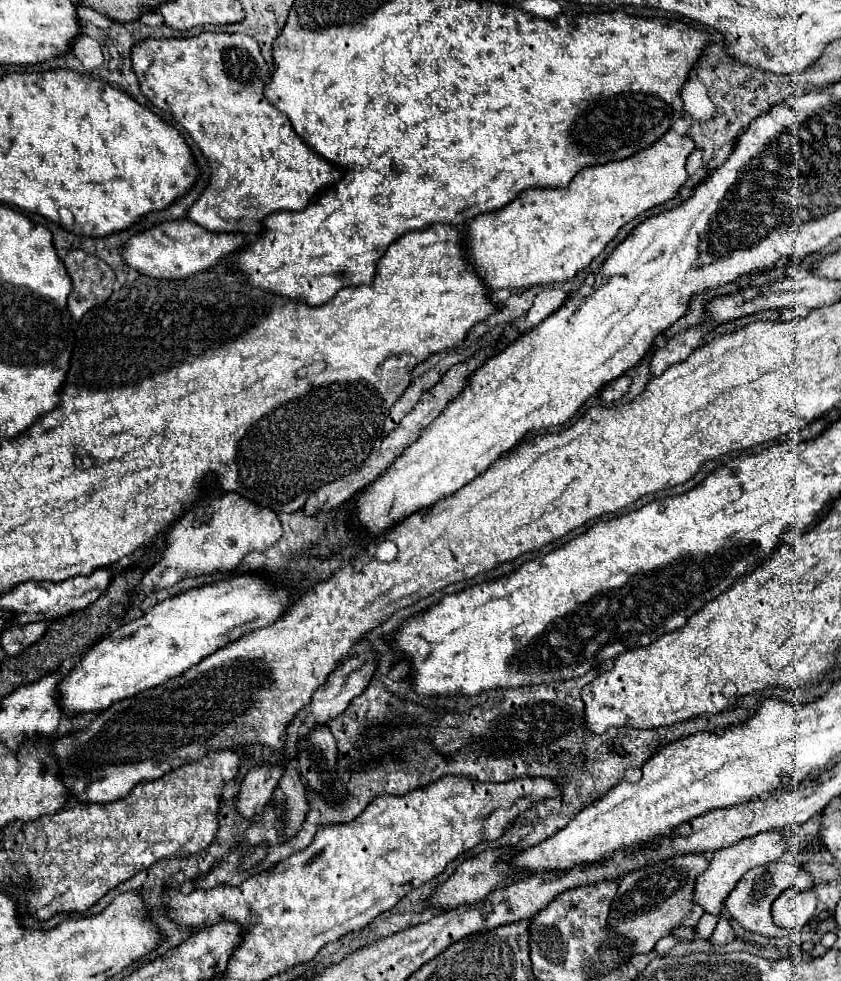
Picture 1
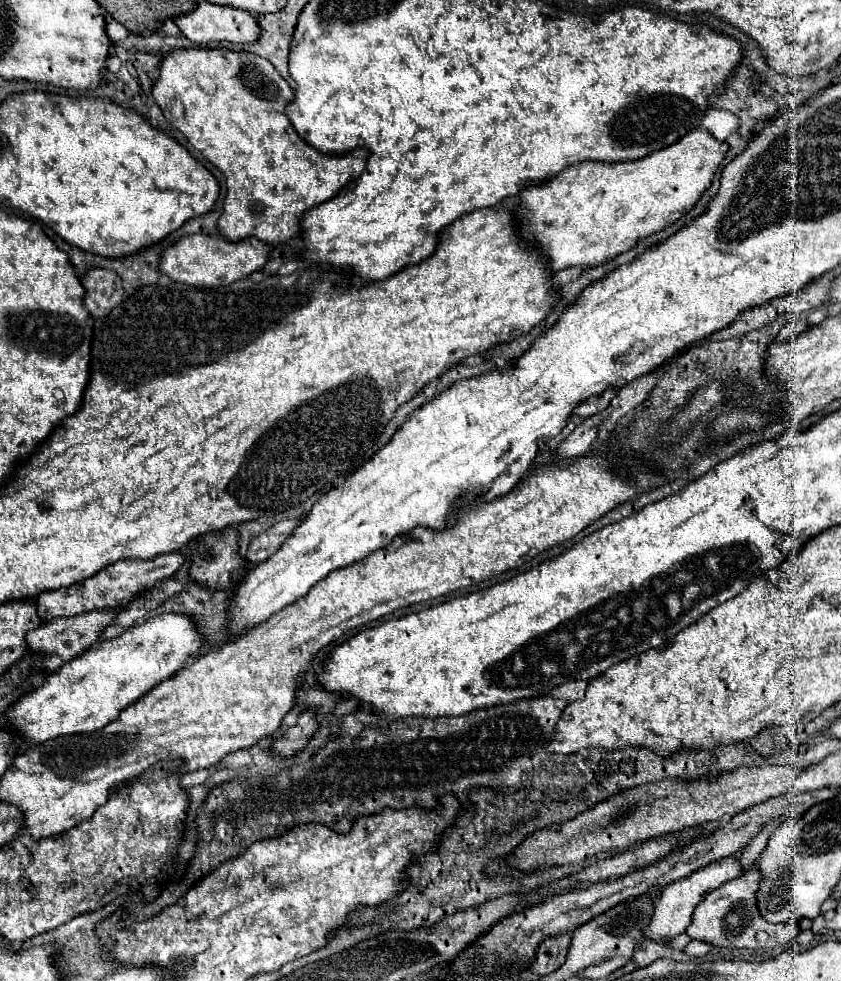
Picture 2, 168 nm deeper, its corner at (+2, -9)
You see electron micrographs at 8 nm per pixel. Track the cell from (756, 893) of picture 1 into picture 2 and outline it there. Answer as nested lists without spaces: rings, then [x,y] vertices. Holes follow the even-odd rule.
[[[757,869],[745,871],[741,877],[729,881],[721,889],[709,893],[701,905],[697,905],[693,913],[693,923],[687,929],[691,939],[709,941],[717,947],[731,947],[731,949],[773,949],[773,947],[787,947],[796,937],[799,926],[793,924],[772,924],[767,922],[757,909],[757,889],[761,887],[761,873]]]

